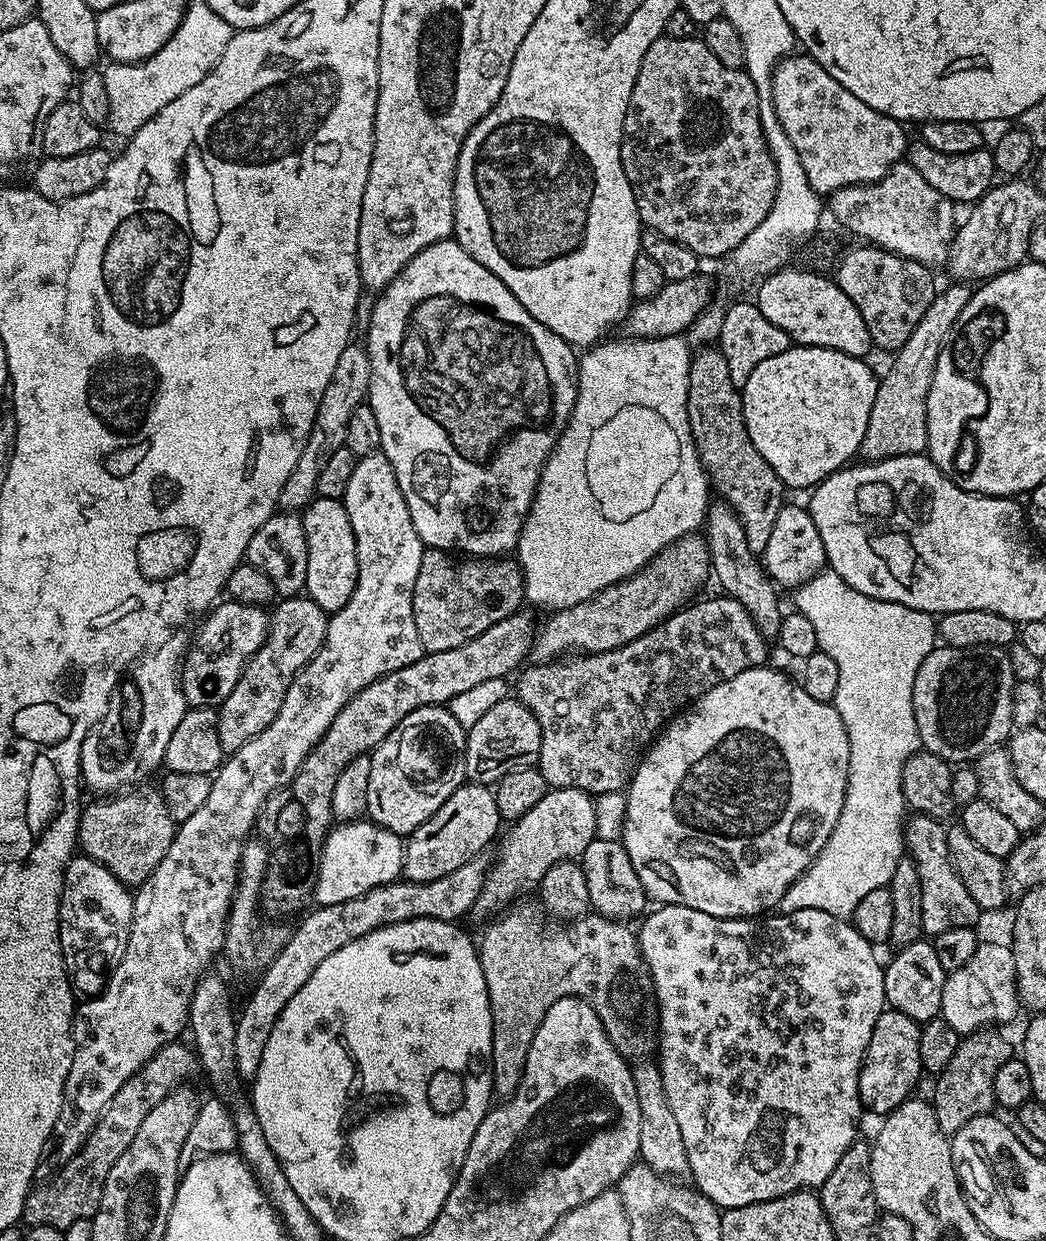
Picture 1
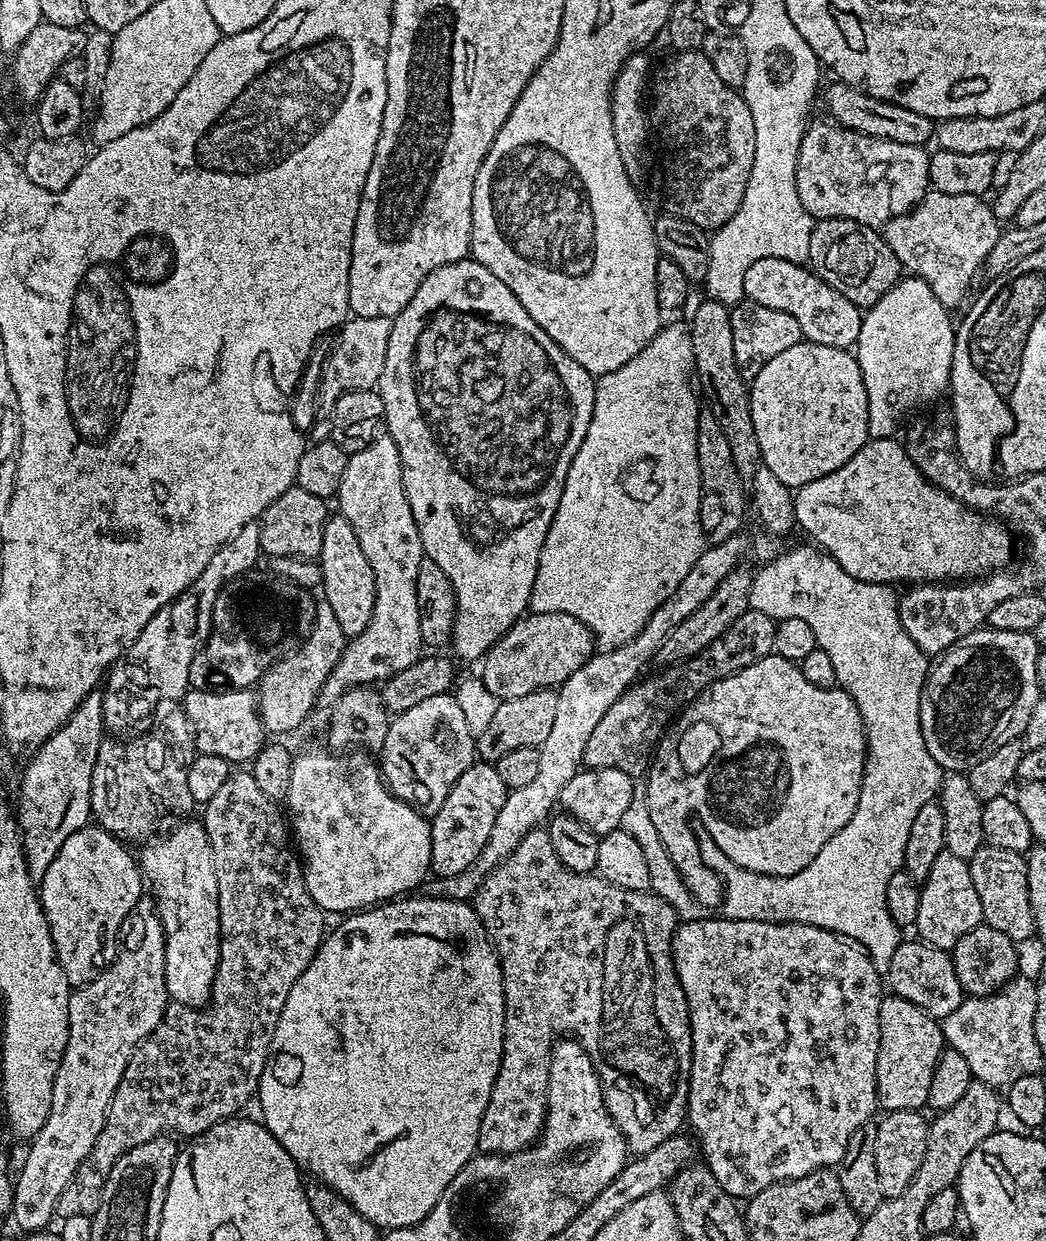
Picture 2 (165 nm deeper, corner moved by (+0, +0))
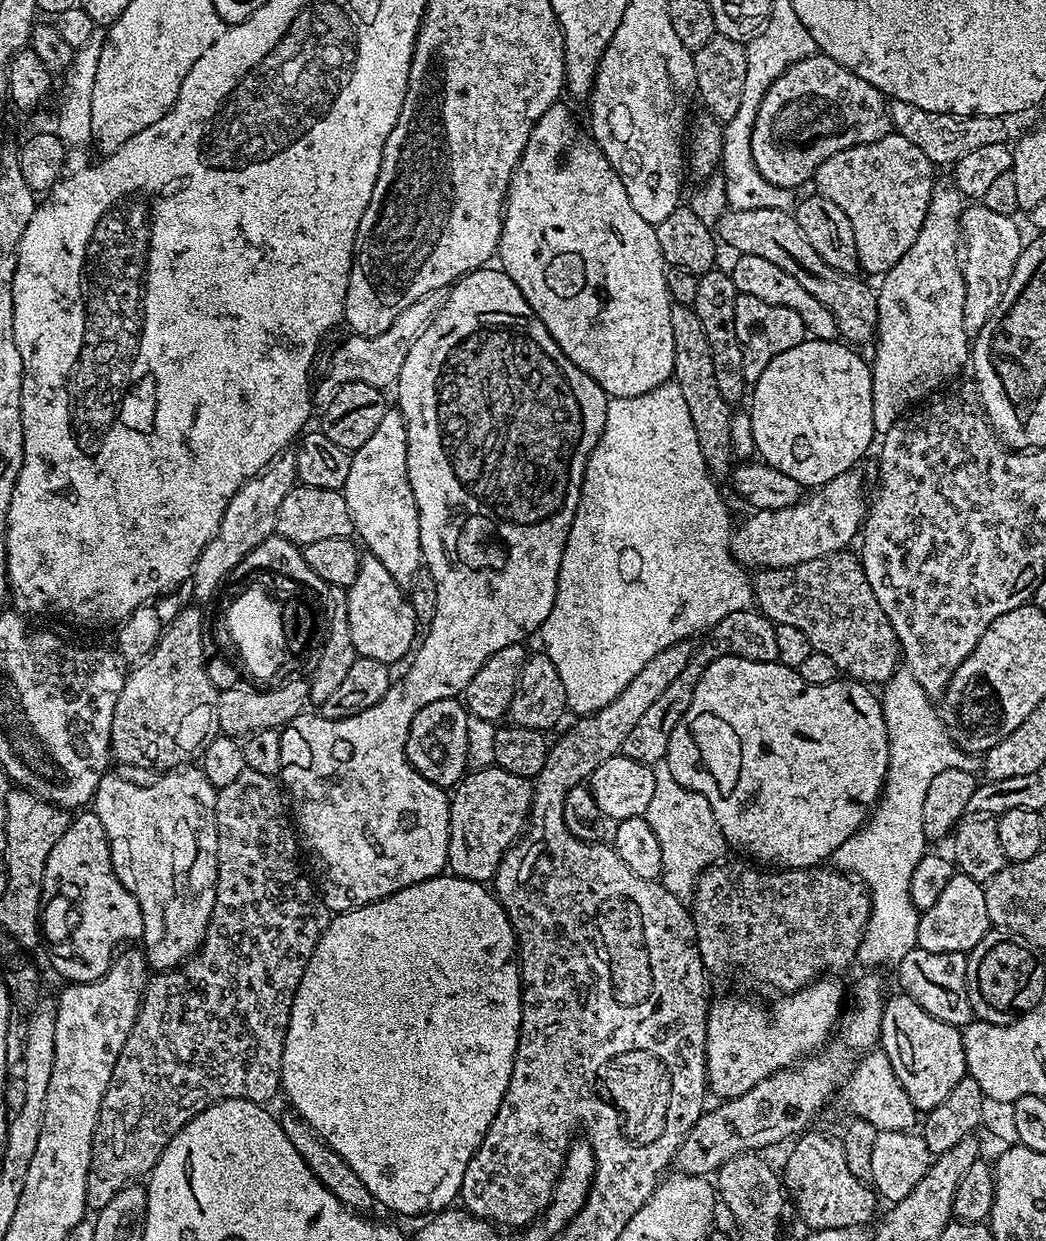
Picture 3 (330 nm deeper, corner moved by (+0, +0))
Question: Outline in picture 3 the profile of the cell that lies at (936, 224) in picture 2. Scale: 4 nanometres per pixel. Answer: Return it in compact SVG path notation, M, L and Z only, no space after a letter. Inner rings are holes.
M972 202L965 207L960 216L962 229L962 267L966 296L964 302L964 325L966 334L975 338L986 326L990 314L1004 297L1004 287L1008 285L1010 274L1020 257L1022 239L1017 221L995 210L986 210L983 203Z

